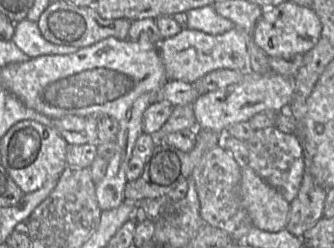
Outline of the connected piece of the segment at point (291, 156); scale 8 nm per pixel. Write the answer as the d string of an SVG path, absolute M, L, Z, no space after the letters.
M267 127L257 129L246 143L249 151L248 166L290 203L299 192L305 171L303 148L299 138L276 127Z

